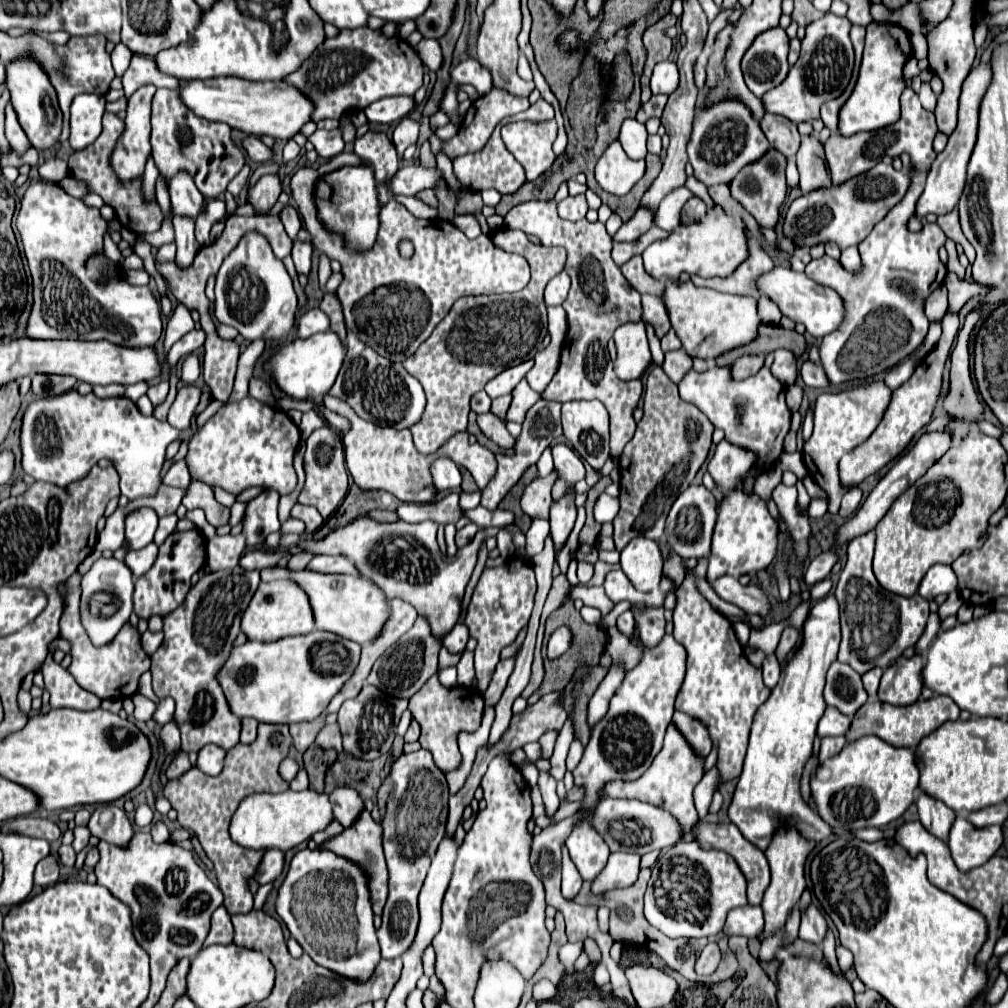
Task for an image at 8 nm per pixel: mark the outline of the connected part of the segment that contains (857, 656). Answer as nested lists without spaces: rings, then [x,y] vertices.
[[[864,533],[848,543],[848,561],[840,573],[840,585],[834,589],[834,597],[840,605],[842,641],[838,661],[850,665],[860,675],[872,667],[886,669],[892,659],[898,659],[904,649],[912,647],[924,633],[928,621],[928,601],[920,595],[902,597],[888,593],[876,581],[872,573],[874,533]]]

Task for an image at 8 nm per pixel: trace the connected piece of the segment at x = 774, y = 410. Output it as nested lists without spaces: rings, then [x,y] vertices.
[[[712,365],[704,373],[690,369],[678,387],[684,401],[692,401],[714,423],[714,427],[726,433],[726,441],[746,447],[760,457],[754,465],[756,469],[768,469],[776,463],[782,453],[782,441],[790,429],[790,409],[786,405],[786,387],[768,367],[762,367],[756,375],[746,377],[744,381],[732,379],[730,367]]]

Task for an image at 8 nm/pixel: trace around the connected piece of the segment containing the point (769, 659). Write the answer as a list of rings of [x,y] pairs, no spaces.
[[[764,653],[766,659],[762,663],[762,678],[763,682],[766,683],[766,687],[774,687],[778,683],[782,667],[779,661],[776,661],[774,653]]]

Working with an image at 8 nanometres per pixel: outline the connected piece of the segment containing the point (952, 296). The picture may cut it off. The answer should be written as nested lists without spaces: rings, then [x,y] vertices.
[[[948,273],[944,279],[944,285],[948,289],[948,301],[950,301],[950,309],[952,311],[960,311],[962,305],[974,297],[974,295],[986,295],[988,293],[988,285],[980,285],[974,281],[966,281],[966,279],[958,279],[956,273]]]

